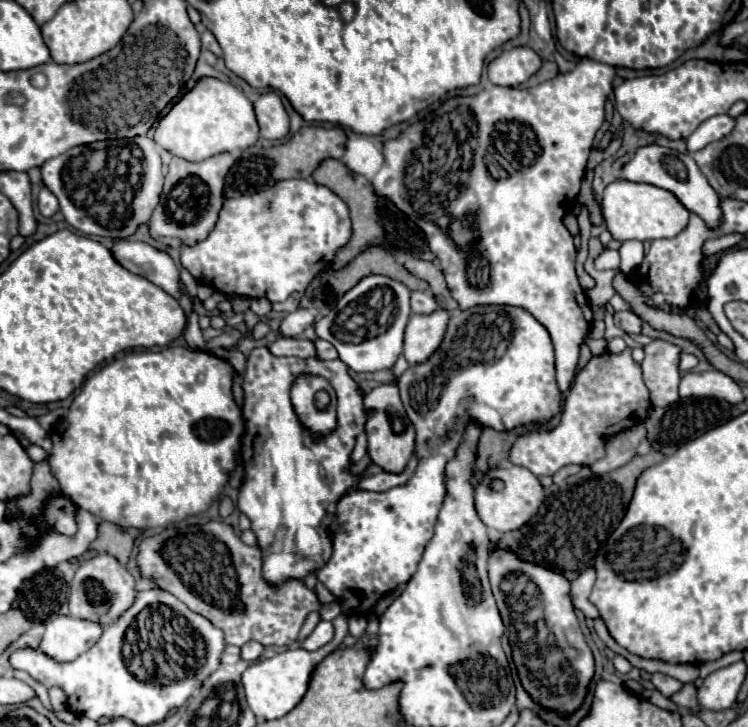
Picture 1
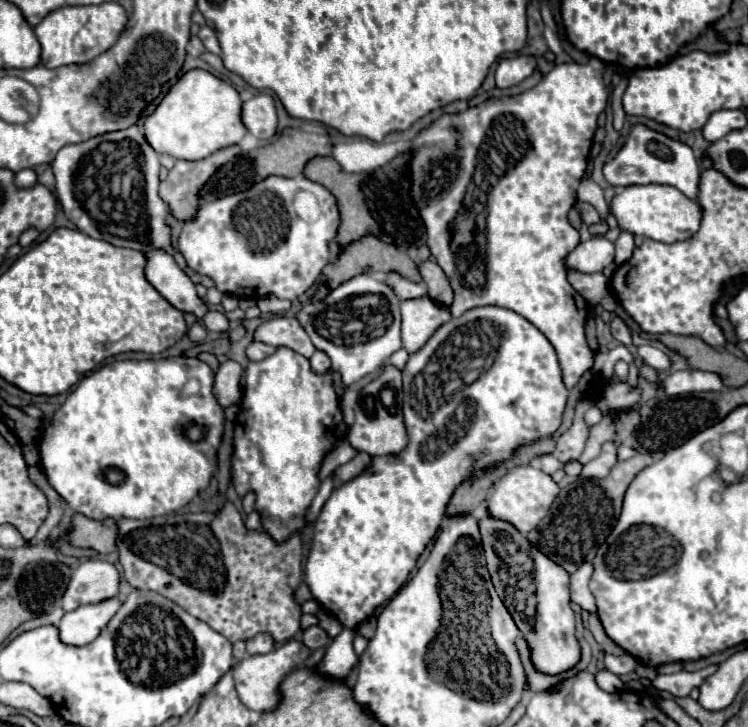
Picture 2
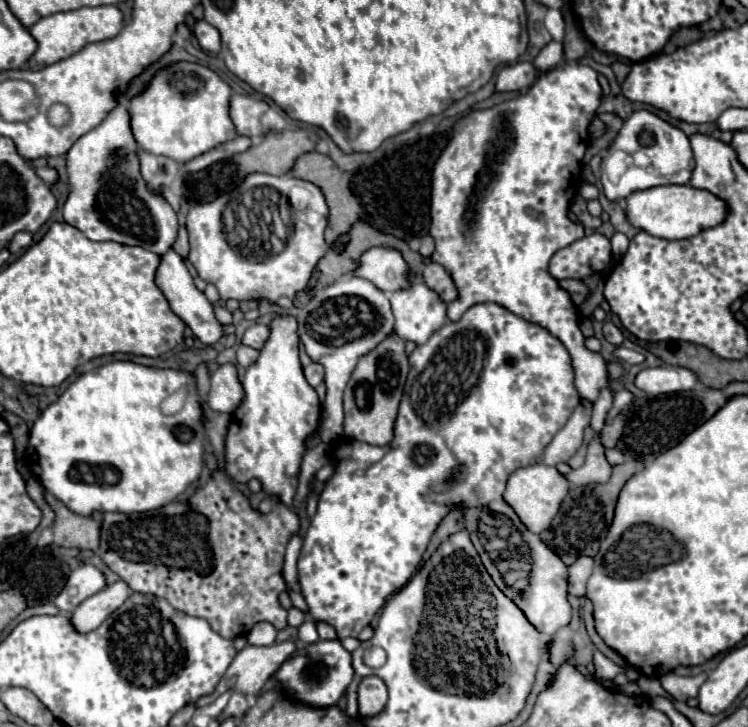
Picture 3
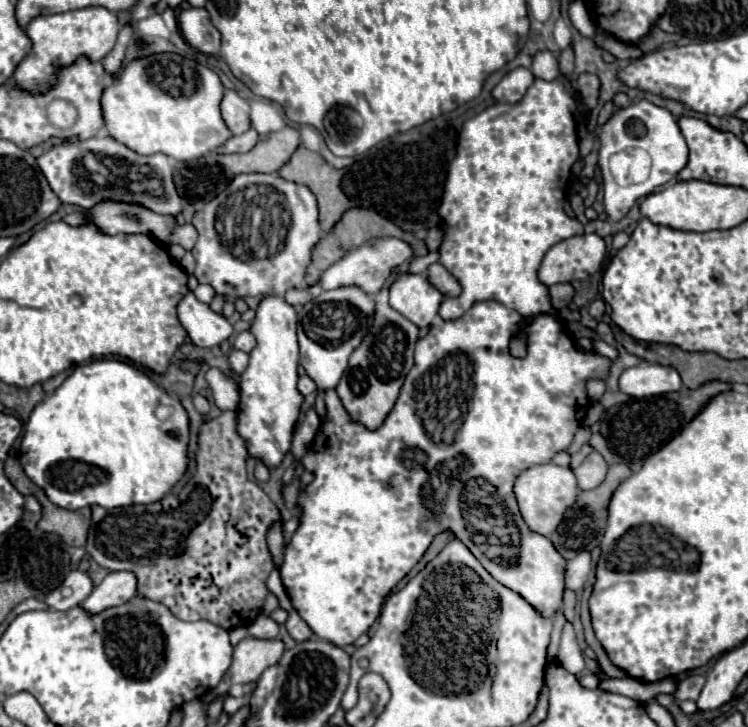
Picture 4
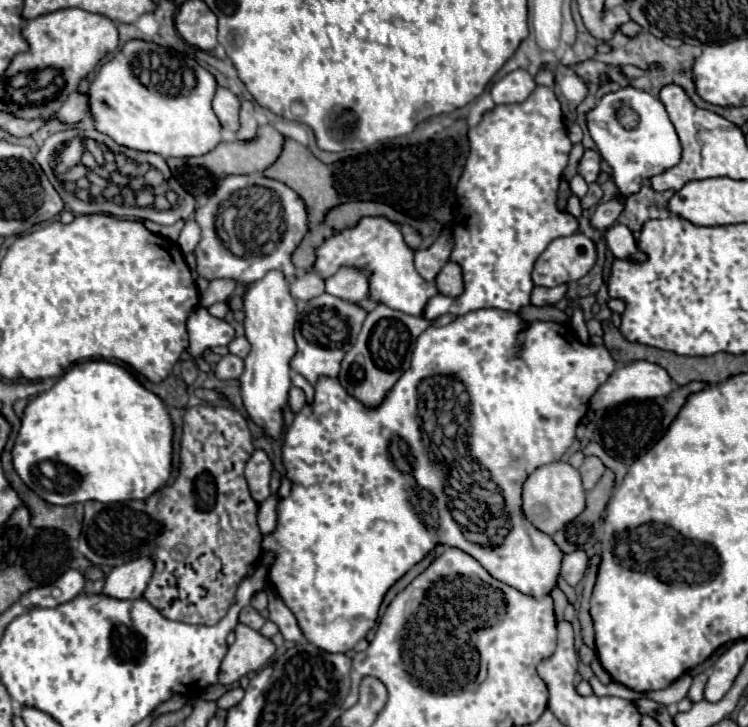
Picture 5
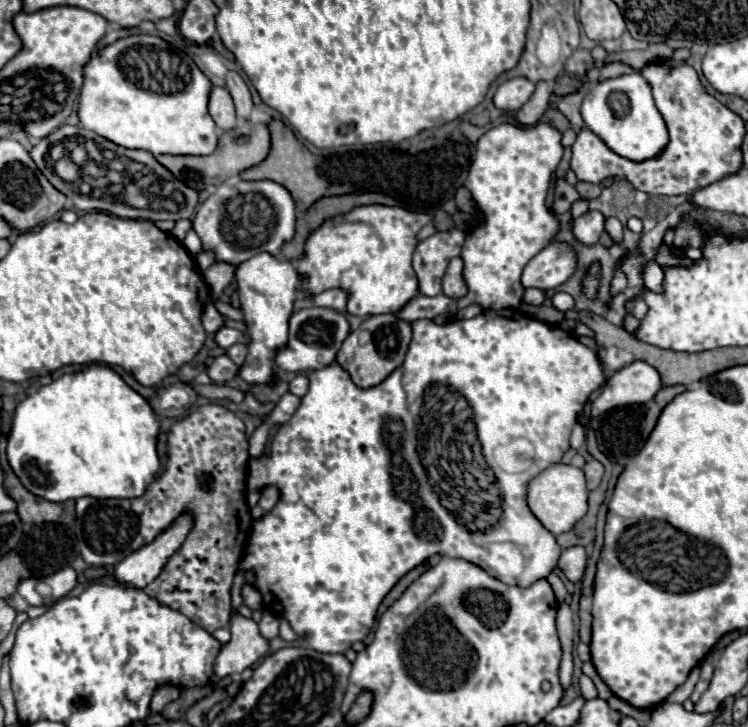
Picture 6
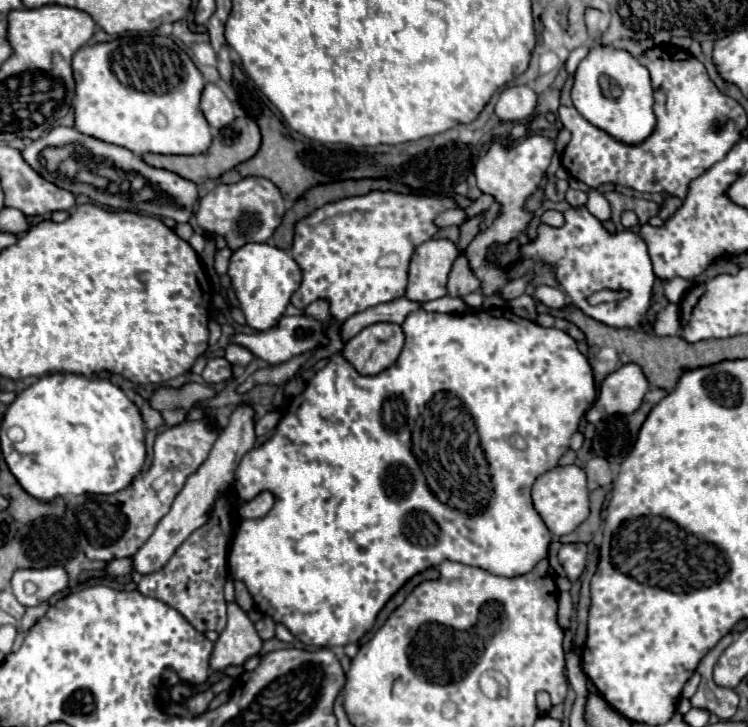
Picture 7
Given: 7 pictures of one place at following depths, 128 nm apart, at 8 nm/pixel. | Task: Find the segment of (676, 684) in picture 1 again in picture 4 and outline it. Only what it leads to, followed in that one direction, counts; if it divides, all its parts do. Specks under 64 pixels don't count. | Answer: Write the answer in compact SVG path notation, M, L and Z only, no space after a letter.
M688 676L688 678L680 680L674 696L678 700L698 700L702 686L704 686L704 676Z

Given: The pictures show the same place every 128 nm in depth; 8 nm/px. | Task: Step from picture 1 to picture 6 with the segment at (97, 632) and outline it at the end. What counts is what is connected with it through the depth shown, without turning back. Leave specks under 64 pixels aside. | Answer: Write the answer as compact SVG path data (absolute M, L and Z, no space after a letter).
M182 512L164 532L160 532L160 536L156 536L156 540L128 554L116 566L114 578L122 586L144 588L162 572L164 564L182 546L190 530L192 530L192 512Z

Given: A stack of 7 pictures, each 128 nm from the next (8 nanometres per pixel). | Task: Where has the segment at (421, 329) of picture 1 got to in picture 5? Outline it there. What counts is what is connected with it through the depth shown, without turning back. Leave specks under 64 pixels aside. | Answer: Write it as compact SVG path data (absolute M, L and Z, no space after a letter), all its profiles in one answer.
M366 216L352 228L344 228L324 240L322 246L316 248L314 270L322 280L332 276L336 268L364 268L368 272L368 296L376 304L386 304L392 310L422 316L422 310L438 290L434 284L424 282L424 278L414 268L414 250L408 248L402 234L402 224L392 222L384 216Z

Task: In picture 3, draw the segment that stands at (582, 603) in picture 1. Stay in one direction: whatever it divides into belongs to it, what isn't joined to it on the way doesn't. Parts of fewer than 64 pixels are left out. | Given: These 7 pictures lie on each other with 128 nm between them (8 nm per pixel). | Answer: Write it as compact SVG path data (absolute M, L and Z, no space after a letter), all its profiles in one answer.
M580 556L576 564L570 566L570 576L568 576L568 592L574 596L584 596L586 594L586 582L592 574L594 560L590 556Z

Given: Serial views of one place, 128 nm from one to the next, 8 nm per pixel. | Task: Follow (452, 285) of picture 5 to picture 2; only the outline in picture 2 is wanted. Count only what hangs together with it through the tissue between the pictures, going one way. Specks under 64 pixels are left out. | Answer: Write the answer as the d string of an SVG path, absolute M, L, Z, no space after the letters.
M426 260L420 264L420 274L428 286L428 296L442 306L450 306L454 294L444 270L434 260Z

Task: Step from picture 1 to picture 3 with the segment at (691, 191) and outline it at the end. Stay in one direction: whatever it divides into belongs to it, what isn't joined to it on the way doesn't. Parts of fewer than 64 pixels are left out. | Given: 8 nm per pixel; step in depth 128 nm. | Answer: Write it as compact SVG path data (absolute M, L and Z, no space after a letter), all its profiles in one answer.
M636 110L632 112L632 116L628 116L620 128L620 132L616 134L614 142L608 148L610 152L614 150L626 150L626 152L636 152L642 150L654 166L652 176L644 178L644 182L640 184L612 184L606 174L602 174L602 186L604 186L604 194L608 200L624 200L626 196L630 196L636 190L646 190L646 188L654 188L654 186L662 186L662 184L686 184L692 176L694 170L694 158L692 158L692 148L688 142L688 136L678 130L676 126L668 124L666 120L658 118L656 114L648 112L648 110Z

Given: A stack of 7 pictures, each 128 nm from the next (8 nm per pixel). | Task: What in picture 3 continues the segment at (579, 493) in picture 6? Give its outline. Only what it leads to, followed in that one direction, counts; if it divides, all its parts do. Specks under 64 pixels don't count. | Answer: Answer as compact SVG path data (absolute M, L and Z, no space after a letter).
M532 464L532 466L518 468L514 474L510 474L504 500L516 510L516 514L520 516L520 520L530 532L540 534L550 528L552 516L556 516L556 512L560 510L560 504L564 502L564 496L568 494L568 490L570 490L570 484L566 476L560 474L554 466Z

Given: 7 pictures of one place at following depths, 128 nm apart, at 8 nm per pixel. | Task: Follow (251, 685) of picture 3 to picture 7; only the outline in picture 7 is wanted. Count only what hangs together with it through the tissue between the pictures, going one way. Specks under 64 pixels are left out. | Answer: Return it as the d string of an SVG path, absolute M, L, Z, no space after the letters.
M228 602L228 624L214 642L210 668L224 670L230 664L244 664L250 656L258 654L260 648L262 640L246 612L236 602Z

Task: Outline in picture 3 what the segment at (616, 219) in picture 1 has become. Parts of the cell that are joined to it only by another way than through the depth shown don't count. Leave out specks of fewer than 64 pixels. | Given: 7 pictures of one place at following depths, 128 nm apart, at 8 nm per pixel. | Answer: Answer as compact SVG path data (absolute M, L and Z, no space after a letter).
M690 184L656 186L630 194L626 198L626 216L636 228L646 230L652 236L666 240L682 240L696 236L700 230L722 224L728 216L728 202L720 200L718 196L712 196L712 192L708 190L692 188Z

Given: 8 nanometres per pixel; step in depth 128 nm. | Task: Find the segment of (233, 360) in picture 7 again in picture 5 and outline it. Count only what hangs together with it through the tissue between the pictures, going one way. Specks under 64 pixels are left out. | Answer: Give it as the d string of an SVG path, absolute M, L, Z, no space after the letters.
M234 338L234 340L230 342L228 350L230 350L230 354L234 354L234 356L246 358L246 354L250 352L250 344L248 344L248 340L246 340L246 338Z

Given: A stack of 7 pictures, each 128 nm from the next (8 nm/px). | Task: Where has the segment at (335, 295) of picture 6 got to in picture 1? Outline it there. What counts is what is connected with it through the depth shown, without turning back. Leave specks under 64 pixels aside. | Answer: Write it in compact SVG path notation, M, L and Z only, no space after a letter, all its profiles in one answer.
M414 290L410 296L410 304L412 304L412 312L416 312L416 314L430 314L438 308L430 290L424 290L424 292Z

